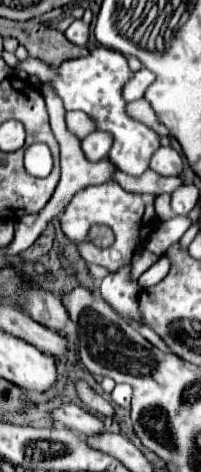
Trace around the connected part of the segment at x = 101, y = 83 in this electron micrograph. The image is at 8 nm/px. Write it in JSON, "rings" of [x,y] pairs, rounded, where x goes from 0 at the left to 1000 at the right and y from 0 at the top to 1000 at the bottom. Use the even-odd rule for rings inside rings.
{"rings":[[[493,97],[493,102],[453,106],[443,119],[313,131],[294,140],[294,148],[264,148],[234,136],[184,131],[184,123],[95,127],[85,148],[114,148],[134,157],[184,157],[204,165],[204,174],[254,169],[264,186],[284,191],[284,199],[313,212],[323,233],[413,233],[453,250],[473,250],[493,275],[552,280],[572,288],[572,301],[562,301],[562,314],[542,318],[542,331],[552,331],[552,343],[602,364],[632,364],[652,373],[701,373],[741,356],[751,326],[771,322],[771,314],[801,309],[791,284],[761,280],[751,271],[711,267],[701,258],[632,250],[622,220],[602,208],[602,186],[612,186],[612,174],[632,174],[632,165],[652,165],[662,153],[642,148],[632,123],[612,114],[592,114],[582,106]]]}

